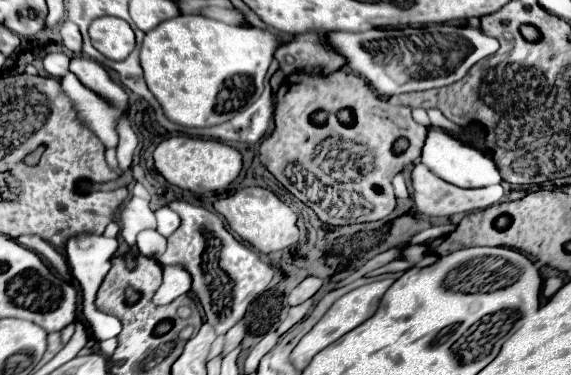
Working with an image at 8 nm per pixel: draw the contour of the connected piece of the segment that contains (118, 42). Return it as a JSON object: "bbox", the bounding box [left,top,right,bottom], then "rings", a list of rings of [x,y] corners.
{"bbox":[90,16,134,60],"rings":[[[114,16],[96,18],[90,26],[92,46],[110,60],[124,60],[134,50],[134,32],[126,20]]]}

